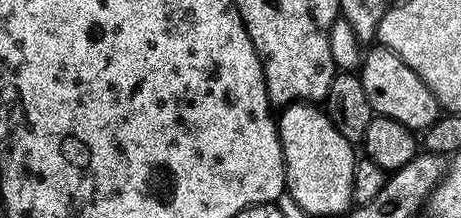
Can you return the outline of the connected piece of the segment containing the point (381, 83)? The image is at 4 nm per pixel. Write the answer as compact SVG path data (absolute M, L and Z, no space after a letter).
M386 45L370 47L363 56L358 73L362 77L362 85L365 86L372 110L387 112L390 118L413 131L419 131L434 121L442 110L426 83L400 55Z

